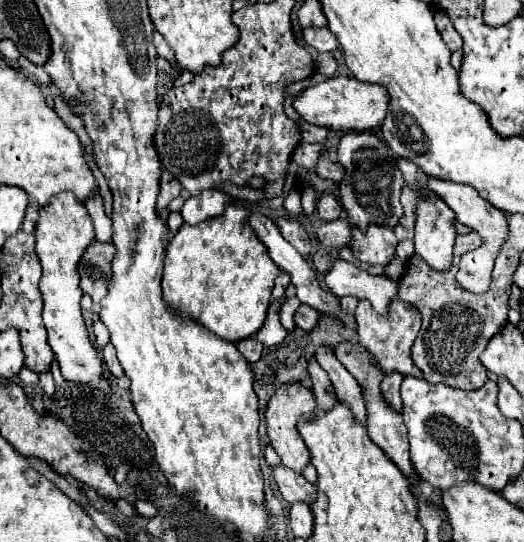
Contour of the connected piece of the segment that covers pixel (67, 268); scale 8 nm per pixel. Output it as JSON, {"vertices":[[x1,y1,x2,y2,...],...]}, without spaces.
{"vertices":[[60,192,50,200,48,208,40,208,40,220,36,222,36,254,42,262,42,280,40,292,44,300,44,326,48,330,48,344,54,352,54,358,60,364,64,380,84,384,90,390,100,390,104,396,110,396,110,382,104,372,104,362,100,350,92,344,86,330,80,298,80,274,78,260,94,240,94,226,84,208,72,192]]}

